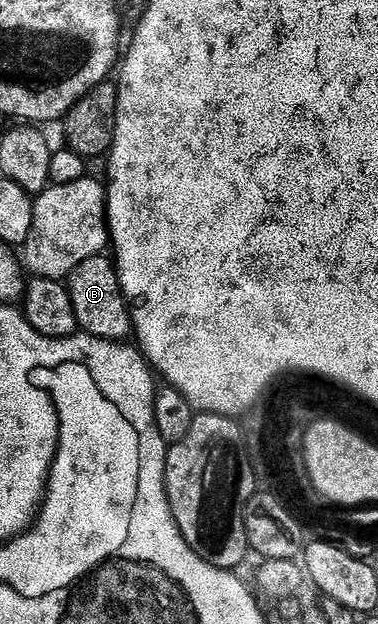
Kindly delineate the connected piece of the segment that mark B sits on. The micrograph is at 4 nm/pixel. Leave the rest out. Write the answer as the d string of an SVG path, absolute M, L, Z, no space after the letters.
M109 255L93 256L88 258L88 262L80 262L80 266L70 272L68 287L78 327L85 335L92 336L95 340L115 342L125 341L125 336L131 335L130 305L122 293L115 261Z

